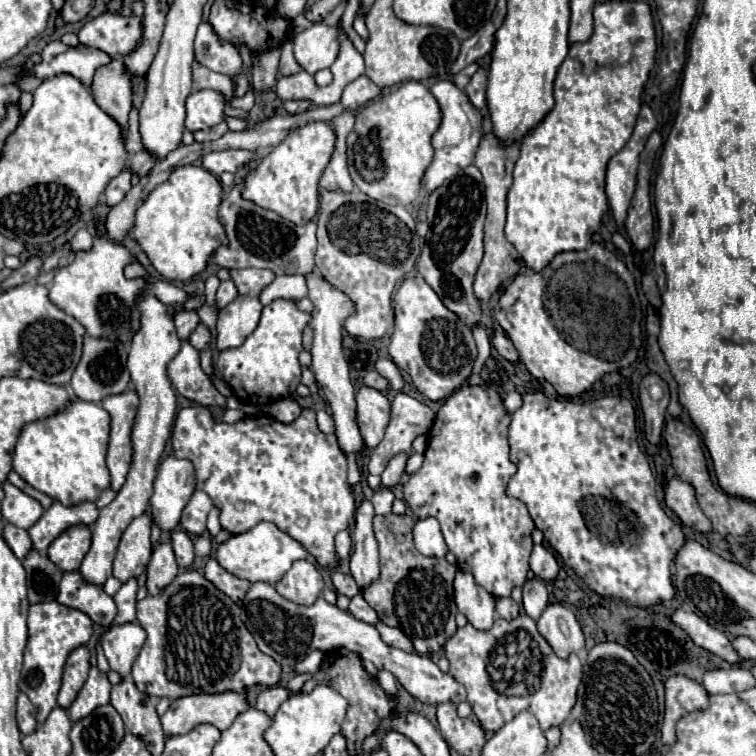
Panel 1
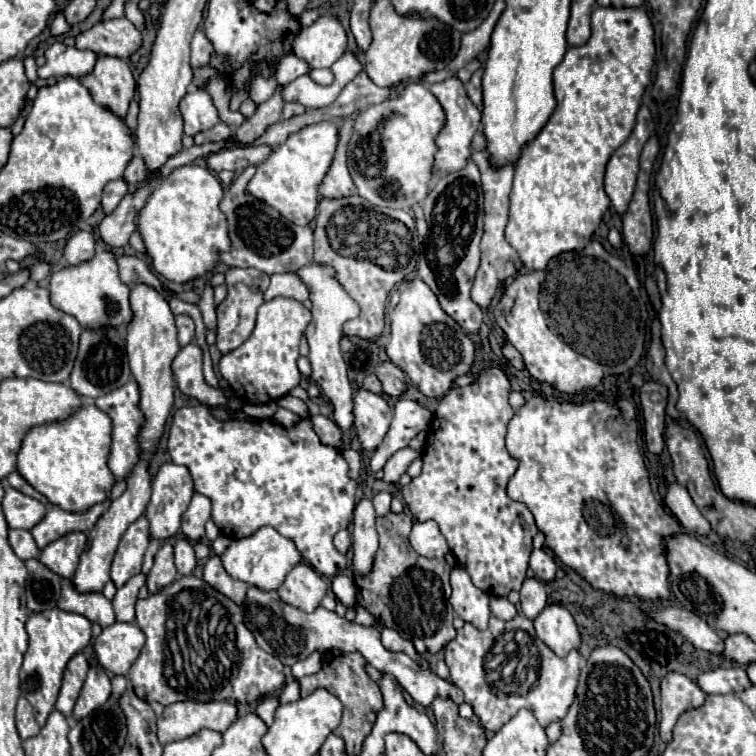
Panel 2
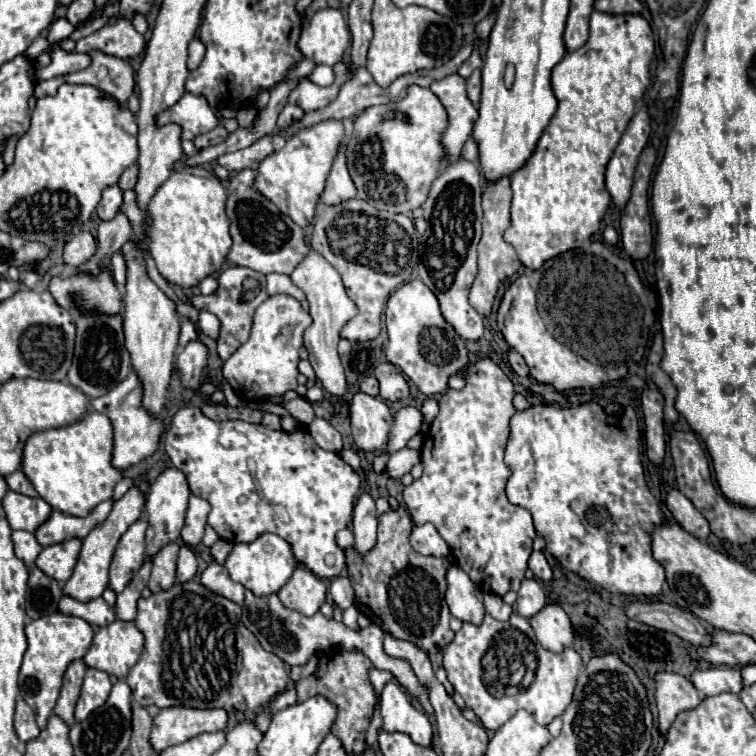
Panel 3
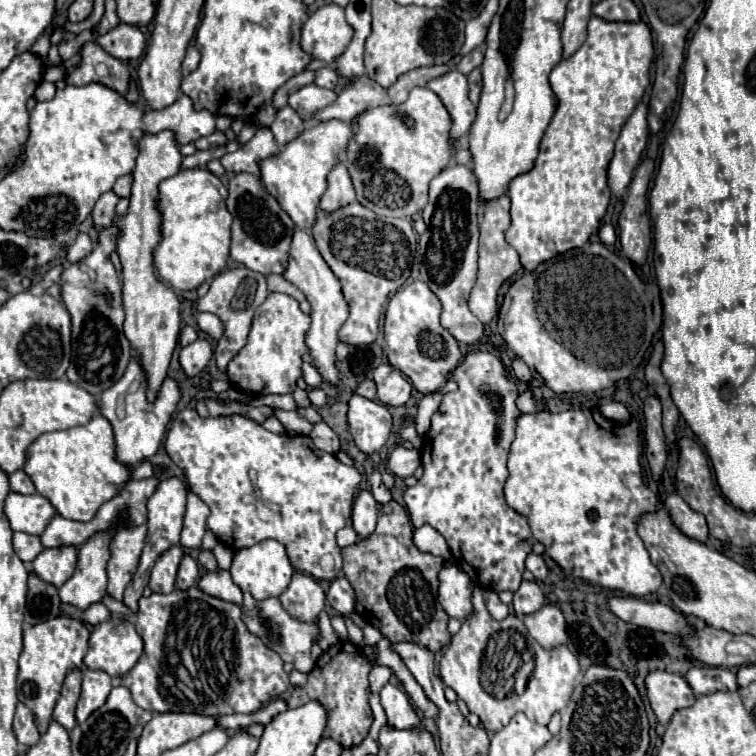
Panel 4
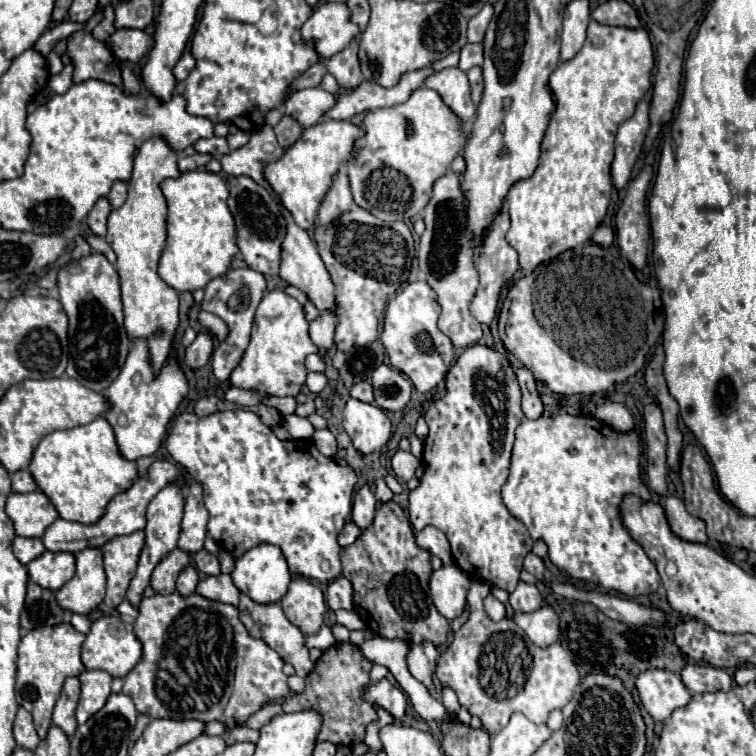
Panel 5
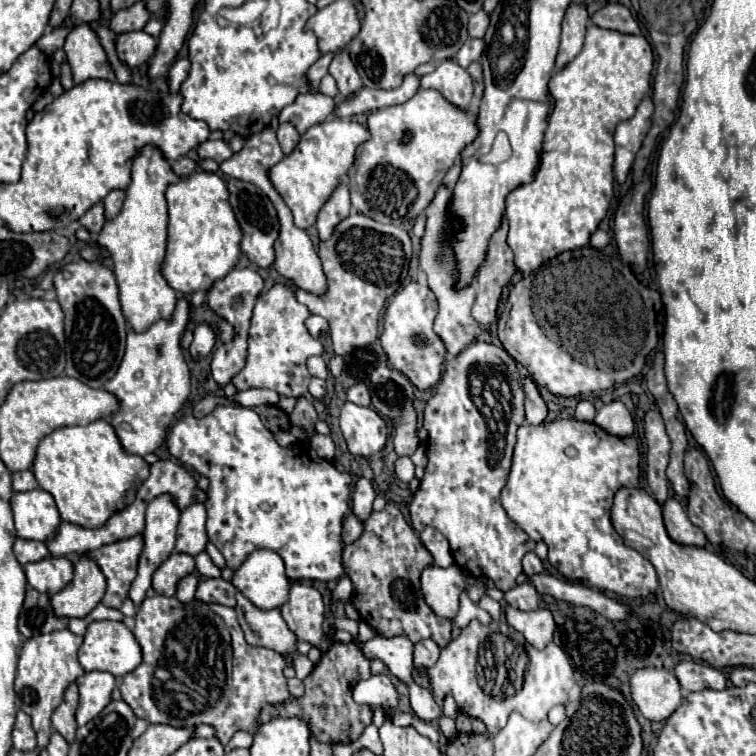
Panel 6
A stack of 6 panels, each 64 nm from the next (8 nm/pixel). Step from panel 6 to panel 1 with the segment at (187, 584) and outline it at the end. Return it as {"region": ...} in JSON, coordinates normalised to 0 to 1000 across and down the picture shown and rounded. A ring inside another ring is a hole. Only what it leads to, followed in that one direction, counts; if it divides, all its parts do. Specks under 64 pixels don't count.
{"region":[[[230,701],[225,709],[228,709],[228,722],[230,722],[235,751],[238,754],[251,751],[251,746],[257,743],[257,722],[254,722],[251,709],[243,701]]]}

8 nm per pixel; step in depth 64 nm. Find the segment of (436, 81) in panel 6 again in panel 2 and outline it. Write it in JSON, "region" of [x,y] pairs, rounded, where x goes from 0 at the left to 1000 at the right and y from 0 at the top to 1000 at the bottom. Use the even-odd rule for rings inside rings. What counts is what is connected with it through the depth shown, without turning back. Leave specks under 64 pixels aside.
{"region":[[[598,101],[598,103],[590,103],[579,111],[571,111],[569,114],[571,124],[579,130],[579,135],[585,138],[587,148],[590,148],[590,167],[585,169],[585,175],[579,177],[577,183],[577,190],[579,190],[579,201],[577,201],[577,217],[574,217],[574,233],[590,233],[601,225],[608,225],[614,222],[614,217],[619,214],[622,209],[622,188],[624,188],[624,180],[632,175],[635,169],[635,146],[619,132],[619,124],[614,119],[614,111]]]}

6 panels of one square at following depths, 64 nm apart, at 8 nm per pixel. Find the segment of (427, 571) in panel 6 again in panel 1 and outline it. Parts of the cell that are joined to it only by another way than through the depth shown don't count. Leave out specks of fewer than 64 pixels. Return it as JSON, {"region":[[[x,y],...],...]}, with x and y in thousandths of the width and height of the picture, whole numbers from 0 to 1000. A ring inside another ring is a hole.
{"region":[[[606,754],[601,765],[601,796],[619,823],[632,833],[646,833],[653,825],[653,788],[632,775],[624,759]]]}

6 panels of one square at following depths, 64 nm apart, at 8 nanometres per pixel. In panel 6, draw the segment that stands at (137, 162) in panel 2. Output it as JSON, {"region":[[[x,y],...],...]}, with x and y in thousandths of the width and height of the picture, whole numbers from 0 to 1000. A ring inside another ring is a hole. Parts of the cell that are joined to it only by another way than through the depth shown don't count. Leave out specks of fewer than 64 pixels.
{"region":[[[148,251],[135,267],[138,267],[138,286],[140,286],[140,291],[148,291],[156,280],[159,280],[159,275],[161,275],[161,267],[164,267],[164,251]]]}

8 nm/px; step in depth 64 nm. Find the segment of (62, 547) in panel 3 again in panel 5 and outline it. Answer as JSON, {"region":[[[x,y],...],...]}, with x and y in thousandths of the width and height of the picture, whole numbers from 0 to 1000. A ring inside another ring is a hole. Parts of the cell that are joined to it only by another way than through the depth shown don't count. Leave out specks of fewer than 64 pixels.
{"region":[[[58,730],[34,751],[42,770],[74,783],[98,762],[98,735],[90,730]]]}

